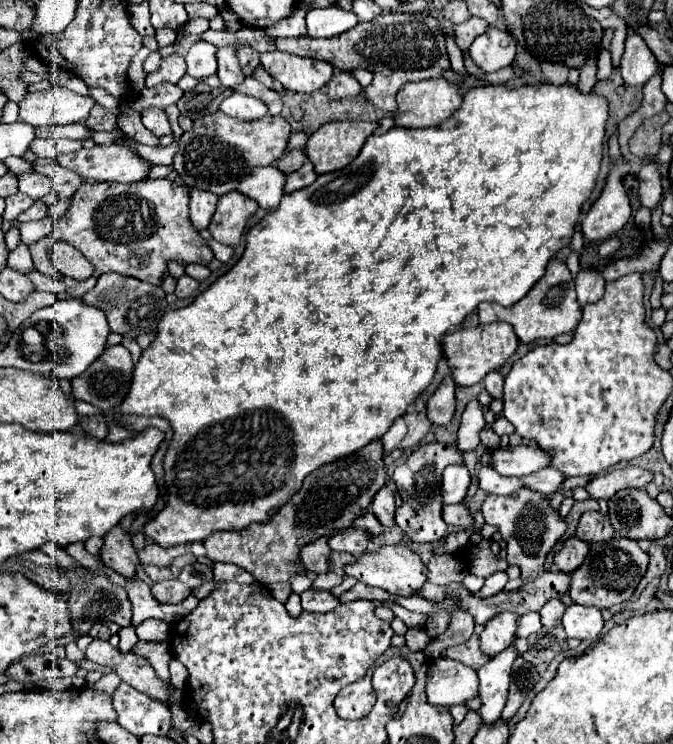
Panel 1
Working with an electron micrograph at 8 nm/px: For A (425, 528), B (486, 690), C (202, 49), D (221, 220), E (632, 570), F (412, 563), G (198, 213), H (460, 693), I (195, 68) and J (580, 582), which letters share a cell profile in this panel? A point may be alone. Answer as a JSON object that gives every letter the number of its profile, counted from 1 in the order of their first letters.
{"A":1,"B":2,"C":3,"D":4,"E":5,"F":6,"G":7,"H":8,"I":3,"J":5}

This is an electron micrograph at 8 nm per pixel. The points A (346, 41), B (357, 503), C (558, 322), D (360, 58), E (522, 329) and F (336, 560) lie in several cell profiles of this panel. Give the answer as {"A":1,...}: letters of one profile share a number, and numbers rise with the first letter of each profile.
{"A":1,"B":2,"C":3,"D":1,"E":3,"F":4}

